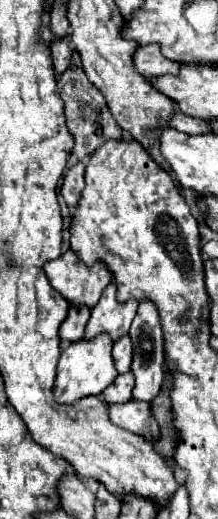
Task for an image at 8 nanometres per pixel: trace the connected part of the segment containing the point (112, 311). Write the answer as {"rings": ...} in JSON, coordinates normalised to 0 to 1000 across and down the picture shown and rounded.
{"rings":[[[514,541],[477,557],[459,580],[422,592],[422,611],[394,626],[394,645],[385,649],[431,649],[440,642],[486,638],[532,657],[532,649],[587,642],[596,622],[624,607],[624,595],[633,595],[624,576],[596,576],[596,580],[569,580],[569,584],[550,584],[532,576],[532,545]]]}

